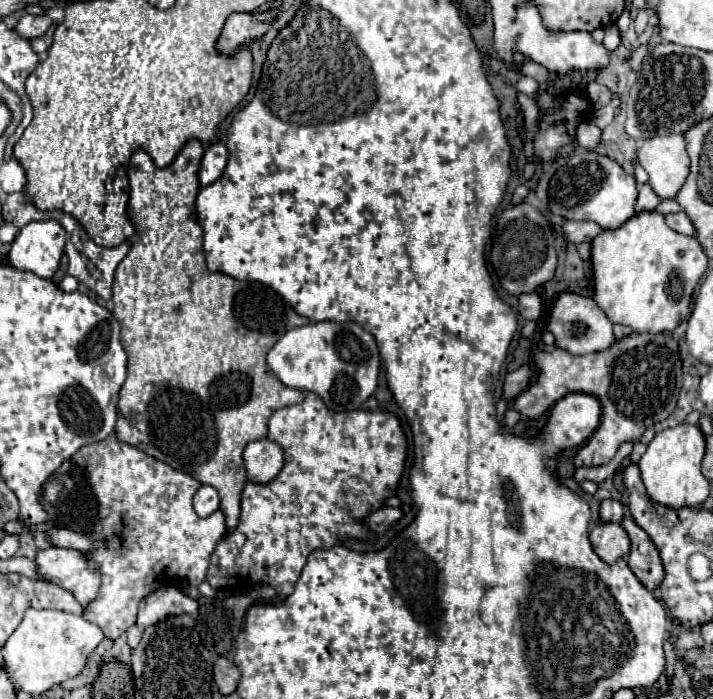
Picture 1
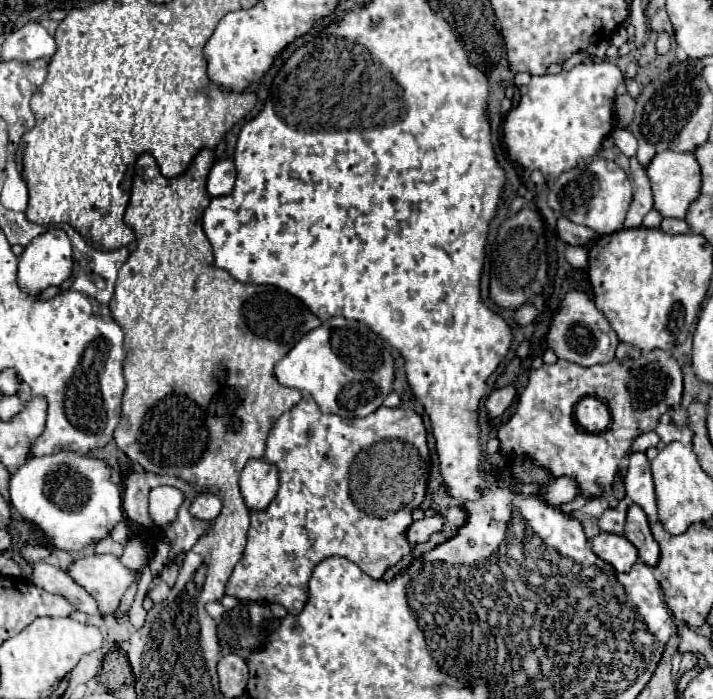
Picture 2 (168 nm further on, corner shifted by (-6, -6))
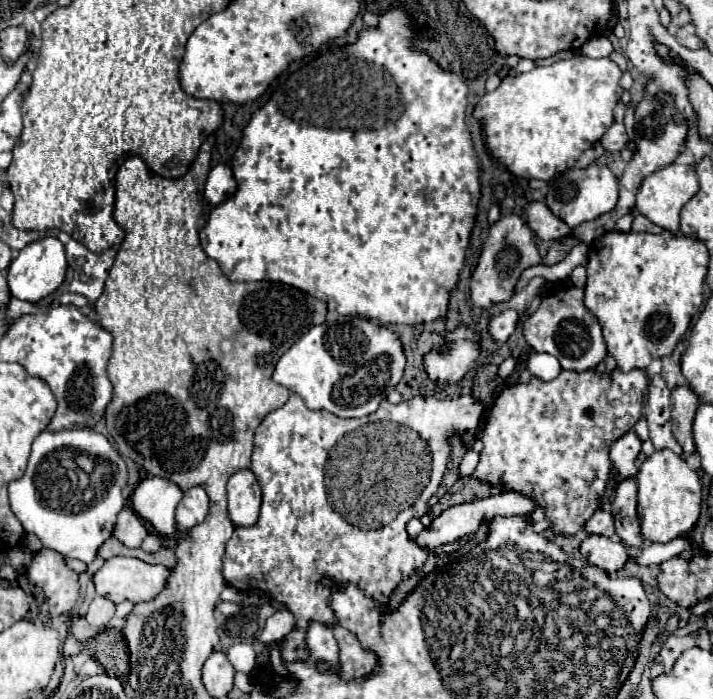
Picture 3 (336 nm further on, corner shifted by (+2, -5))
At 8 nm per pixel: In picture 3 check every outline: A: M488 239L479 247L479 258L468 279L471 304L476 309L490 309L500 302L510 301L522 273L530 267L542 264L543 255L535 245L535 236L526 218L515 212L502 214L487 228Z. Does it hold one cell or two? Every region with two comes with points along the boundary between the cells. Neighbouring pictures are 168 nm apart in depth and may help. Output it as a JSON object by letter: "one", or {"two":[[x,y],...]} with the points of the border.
{"A":"one"}

